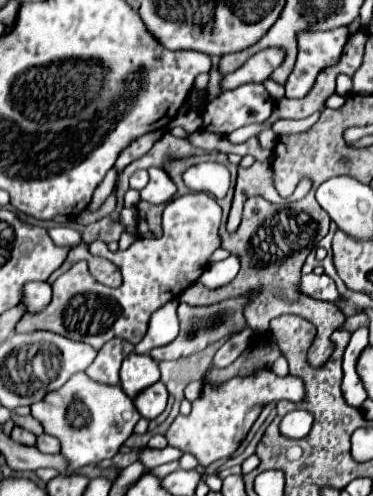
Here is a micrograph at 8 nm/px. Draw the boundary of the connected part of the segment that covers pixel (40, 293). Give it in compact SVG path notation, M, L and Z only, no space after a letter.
M32 281L26 285L24 291L24 303L28 307L30 313L36 313L40 309L44 309L50 303L52 297L52 287L46 281Z

